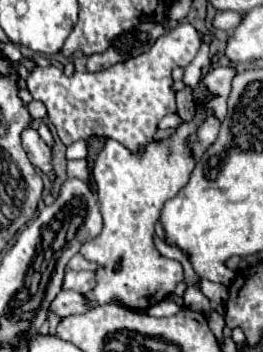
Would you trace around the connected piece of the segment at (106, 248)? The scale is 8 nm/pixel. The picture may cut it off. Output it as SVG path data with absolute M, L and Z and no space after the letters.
M232 64L212 68L202 78L212 98L200 104L192 122L184 122L182 126L178 126L170 138L152 140L136 152L116 140L106 140L92 170L104 228L96 240L86 242L80 248L80 254L86 260L90 256L96 258L98 264L102 264L102 270L96 272L96 288L86 294L92 300L92 306L114 302L122 308L146 310L156 302L164 300L168 294L172 294L174 286L182 280L182 264L158 252L154 244L154 228L160 220L164 202L176 196L188 184L188 178L194 170L196 158L190 150L190 136L210 114L218 120L224 118L226 100L234 76L236 68Z

